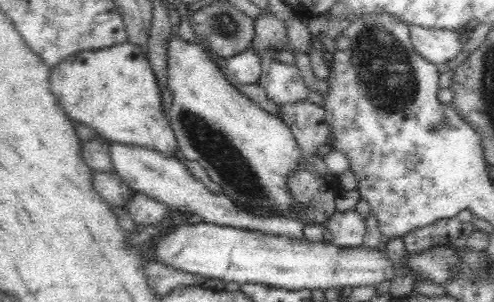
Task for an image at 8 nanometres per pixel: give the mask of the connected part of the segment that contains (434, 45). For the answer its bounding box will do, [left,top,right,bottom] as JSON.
[410,25,462,64]

